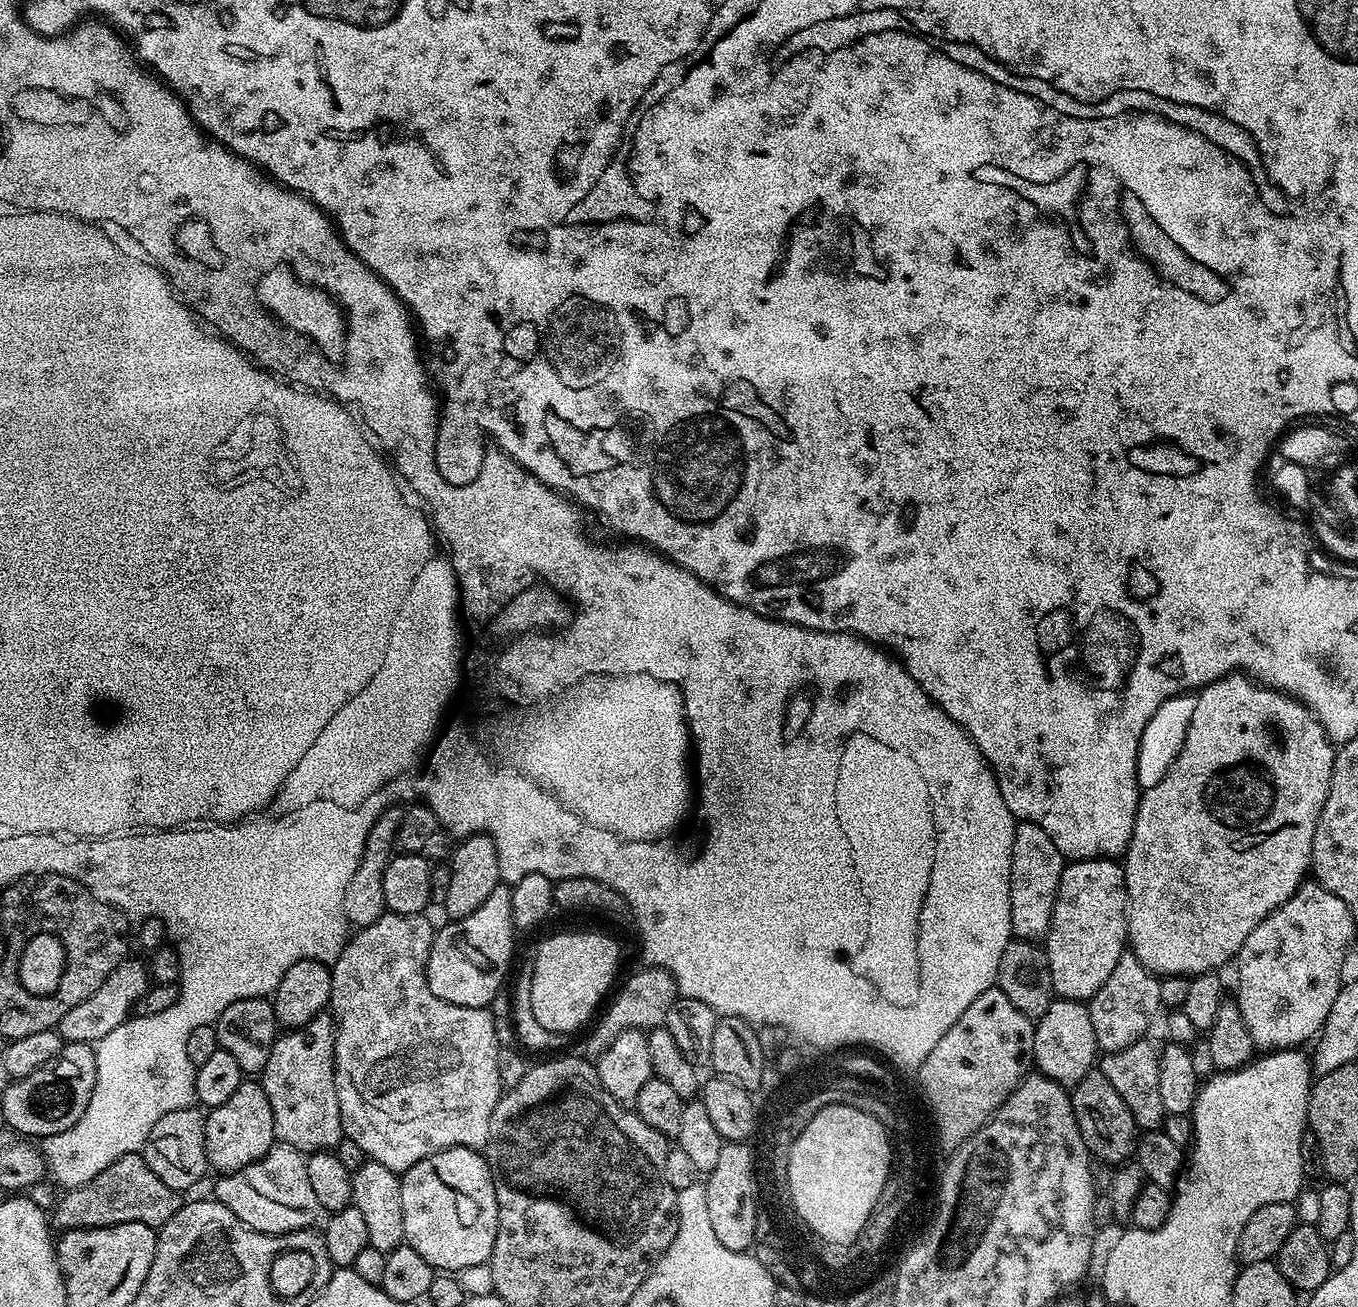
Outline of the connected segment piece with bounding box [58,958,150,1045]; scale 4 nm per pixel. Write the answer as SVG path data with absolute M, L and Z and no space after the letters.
M125 958L109 974L106 982L102 982L102 986L98 986L98 990L94 990L94 994L90 994L90 998L86 998L86 1002L78 1002L78 1006L74 1006L70 1010L66 1010L66 1014L62 1014L58 1031L65 1042L95 1045L96 1041L106 1038L106 1034L110 1034L110 1030L118 1030L118 1026L122 1026L122 1022L129 1019L138 998L142 998L142 994L150 986L147 963L143 959L132 959Z

